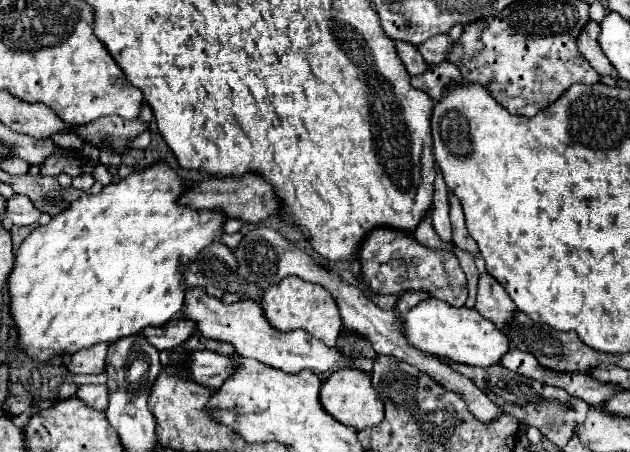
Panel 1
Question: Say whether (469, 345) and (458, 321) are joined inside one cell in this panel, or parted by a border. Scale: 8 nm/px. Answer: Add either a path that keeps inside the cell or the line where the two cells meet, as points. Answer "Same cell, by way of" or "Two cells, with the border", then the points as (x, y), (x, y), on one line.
Same cell, by way of (457, 335)

